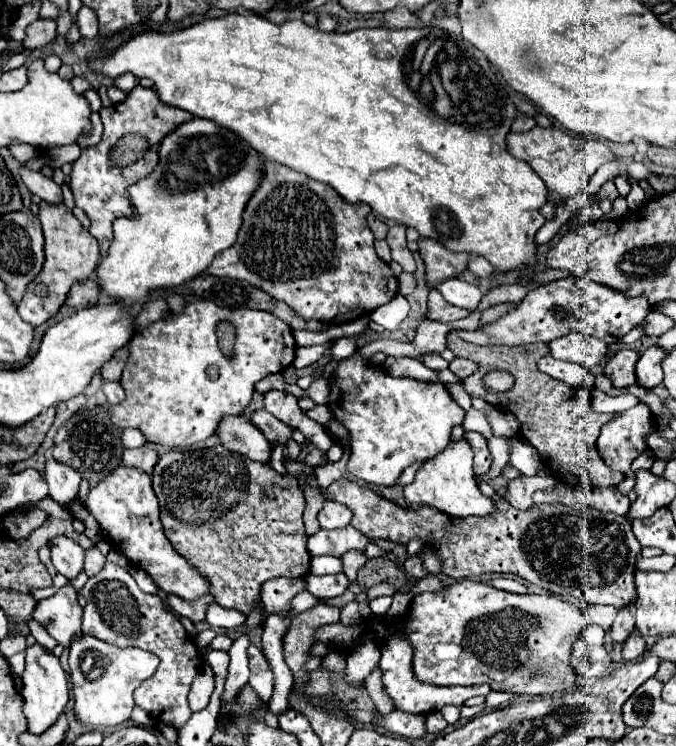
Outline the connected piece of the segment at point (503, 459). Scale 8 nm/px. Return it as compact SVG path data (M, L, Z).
M492 437L488 440L488 448L493 458L492 467L483 477L475 476L478 483L481 481L488 482L491 479L501 475L502 470L509 462L509 445L508 438Z

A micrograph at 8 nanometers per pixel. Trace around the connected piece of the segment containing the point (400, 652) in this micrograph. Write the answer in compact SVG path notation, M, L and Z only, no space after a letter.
M391 639L381 647L381 671L383 671L383 685L387 693L393 697L395 707L401 711L411 711L417 715L433 713L443 709L445 705L461 707L473 695L487 695L491 689L487 685L471 685L471 687L435 687L425 685L415 679L411 667L411 645L405 639Z

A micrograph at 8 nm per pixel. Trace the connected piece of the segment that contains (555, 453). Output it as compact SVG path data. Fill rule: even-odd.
M453 333L447 335L447 347L455 353L455 357L463 357L463 359L471 359L477 363L477 371L473 375L469 375L467 379L463 379L463 389L471 395L471 397L481 397L483 401L487 401L489 405L493 407L501 407L509 413L513 413L519 421L519 433L521 437L525 438L525 441L529 445L533 445L541 459L549 465L549 469L553 473L565 473L565 475L557 475L561 477L563 481L567 481L569 485L579 485L579 487L587 487L589 489L589 481L593 483L593 489L595 487L617 487L621 481L623 481L623 475L619 471L613 471L609 469L603 459L599 457L597 453L597 437L601 433L601 427L609 421L609 419L615 419L617 413L597 413L593 411L591 407L591 393L583 387L571 387L571 385L565 385L563 381L557 381L545 373L541 373L537 369L537 359L543 357L545 353L549 353L547 345L545 343L539 343L539 345L519 345L519 347L477 347L477 345L471 345L471 343L465 343L461 339L457 339ZM491 369L503 369L503 371L509 371L513 377L515 377L515 385L511 391L507 393L491 393L487 391L481 381L483 381L483 375L485 371L491 371Z

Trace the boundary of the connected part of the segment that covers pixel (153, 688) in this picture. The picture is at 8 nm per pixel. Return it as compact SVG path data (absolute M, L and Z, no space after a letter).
M107 563L101 573L91 577L81 595L87 599L87 607L83 609L85 635L93 635L115 647L139 647L161 659L155 675L135 689L135 705L163 725L173 725L175 729L183 727L191 717L187 693L195 675L203 669L205 659L197 653L195 641L183 629L177 615L165 605L163 597L143 593L131 573L113 563Z

